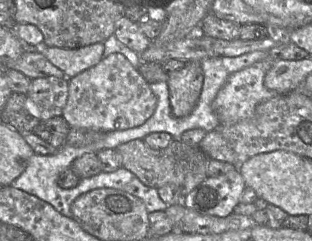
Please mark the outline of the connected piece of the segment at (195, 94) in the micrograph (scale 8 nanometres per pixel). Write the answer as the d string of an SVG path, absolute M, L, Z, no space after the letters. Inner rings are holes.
M188 61L181 69L168 74L169 100L172 113L175 117L185 117L192 113L196 107L204 81L204 72L201 61Z

